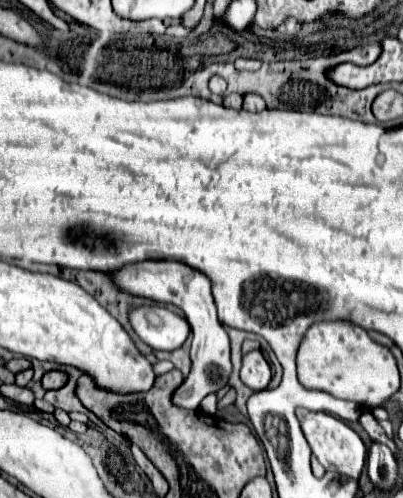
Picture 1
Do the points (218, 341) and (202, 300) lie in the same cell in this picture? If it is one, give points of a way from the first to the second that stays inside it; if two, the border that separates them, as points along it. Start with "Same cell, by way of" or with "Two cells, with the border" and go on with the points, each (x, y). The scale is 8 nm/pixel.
Same cell, by way of (210, 331)

